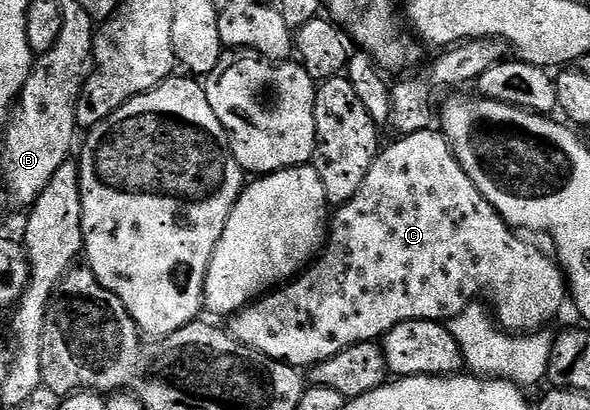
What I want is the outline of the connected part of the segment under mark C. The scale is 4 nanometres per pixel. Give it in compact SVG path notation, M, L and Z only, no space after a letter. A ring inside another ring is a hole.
M425 128L407 136L398 136L395 144L390 144L381 149L378 157L372 162L372 170L368 170L368 178L364 178L364 186L356 190L356 198L347 204L341 205L338 212L333 213L328 224L328 235L320 255L295 279L271 291L269 294L257 299L252 304L233 313L228 320L228 331L235 336L244 346L252 346L252 350L260 350L260 354L268 354L268 358L276 358L280 362L290 364L299 370L309 370L315 364L324 362L324 358L332 358L332 354L340 354L348 346L356 346L360 342L381 341L392 326L400 326L400 322L409 320L440 320L448 322L453 316L459 316L469 304L475 303L479 298L485 298L497 323L506 331L515 334L536 332L547 327L546 324L562 308L562 303L568 300L568 285L566 277L553 255L541 252L534 244L521 240L519 233L503 220L498 211L476 190L476 182L464 172L464 166L454 157L454 151L441 131Z

